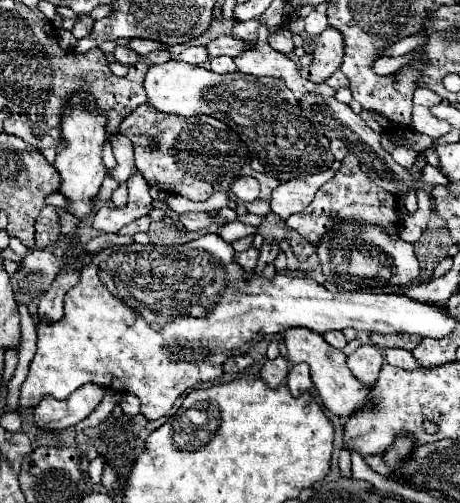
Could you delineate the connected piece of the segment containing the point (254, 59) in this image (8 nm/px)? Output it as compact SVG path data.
M261 37L261 39L255 43L253 49L247 49L247 51L243 51L239 57L235 57L235 65L237 65L237 69L239 69L241 73L247 73L247 75L283 79L285 85L297 95L297 99L303 99L307 93L315 93L315 95L321 95L321 97L333 97L333 95L335 95L335 91L333 91L329 85L315 85L315 83L307 81L307 79L301 75L301 71L297 71L297 63L295 63L291 57L287 57L287 55L275 51L275 49L267 43L267 37Z

